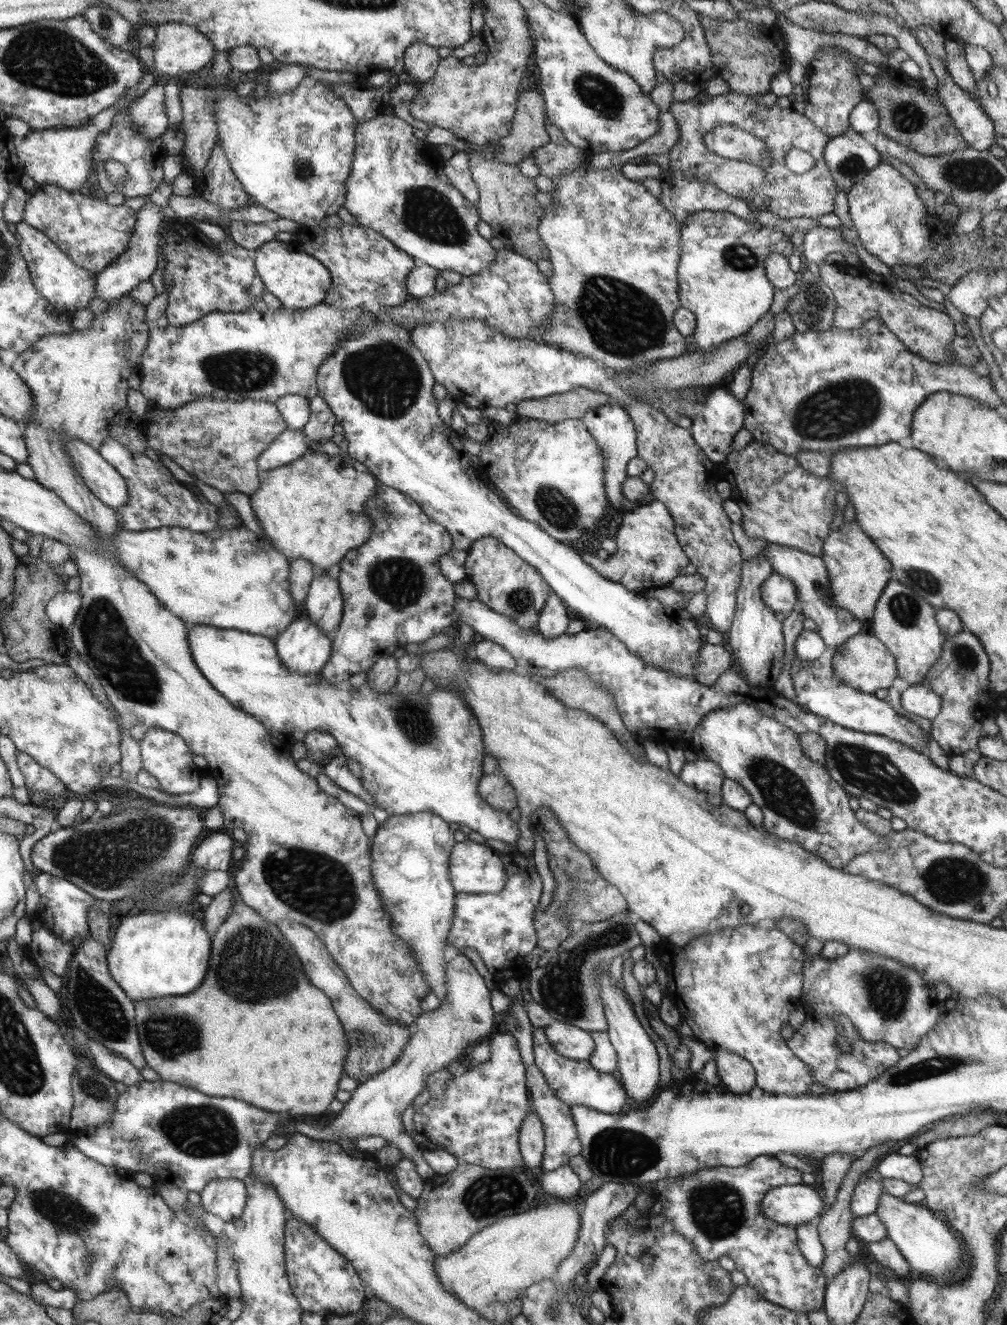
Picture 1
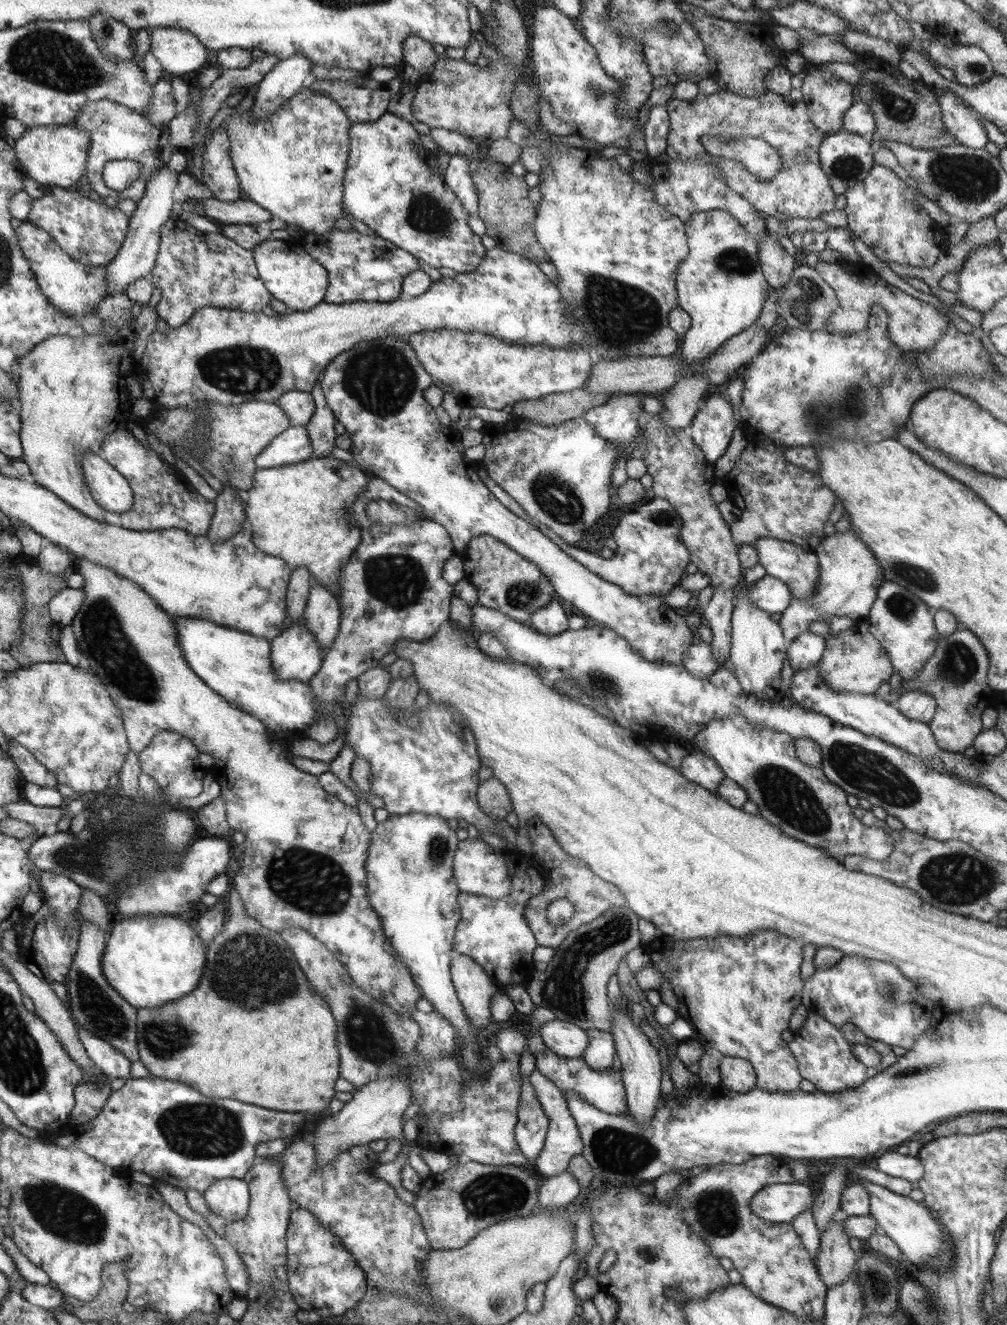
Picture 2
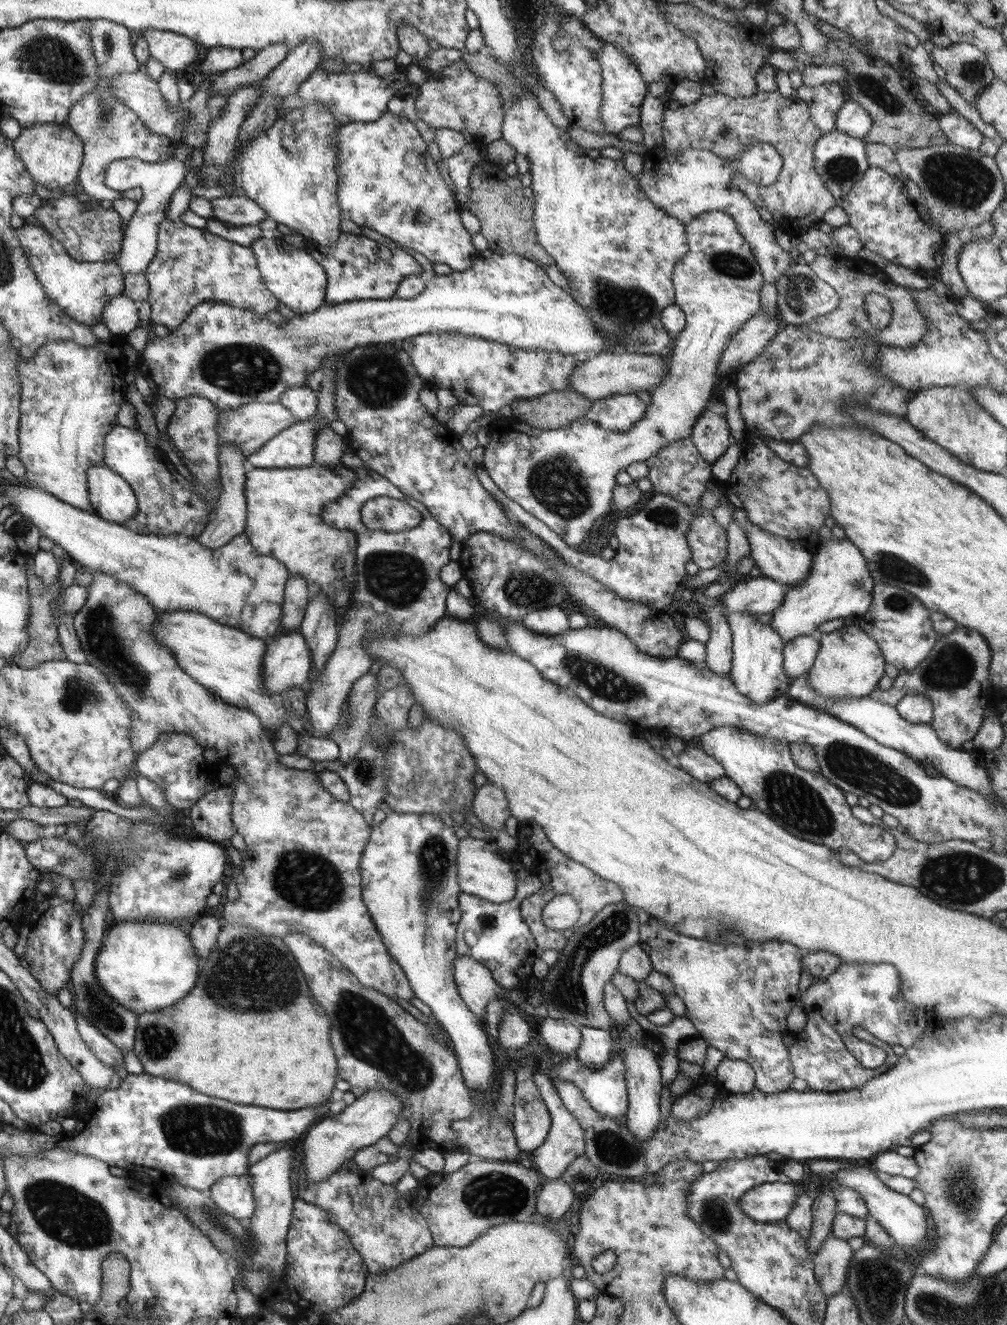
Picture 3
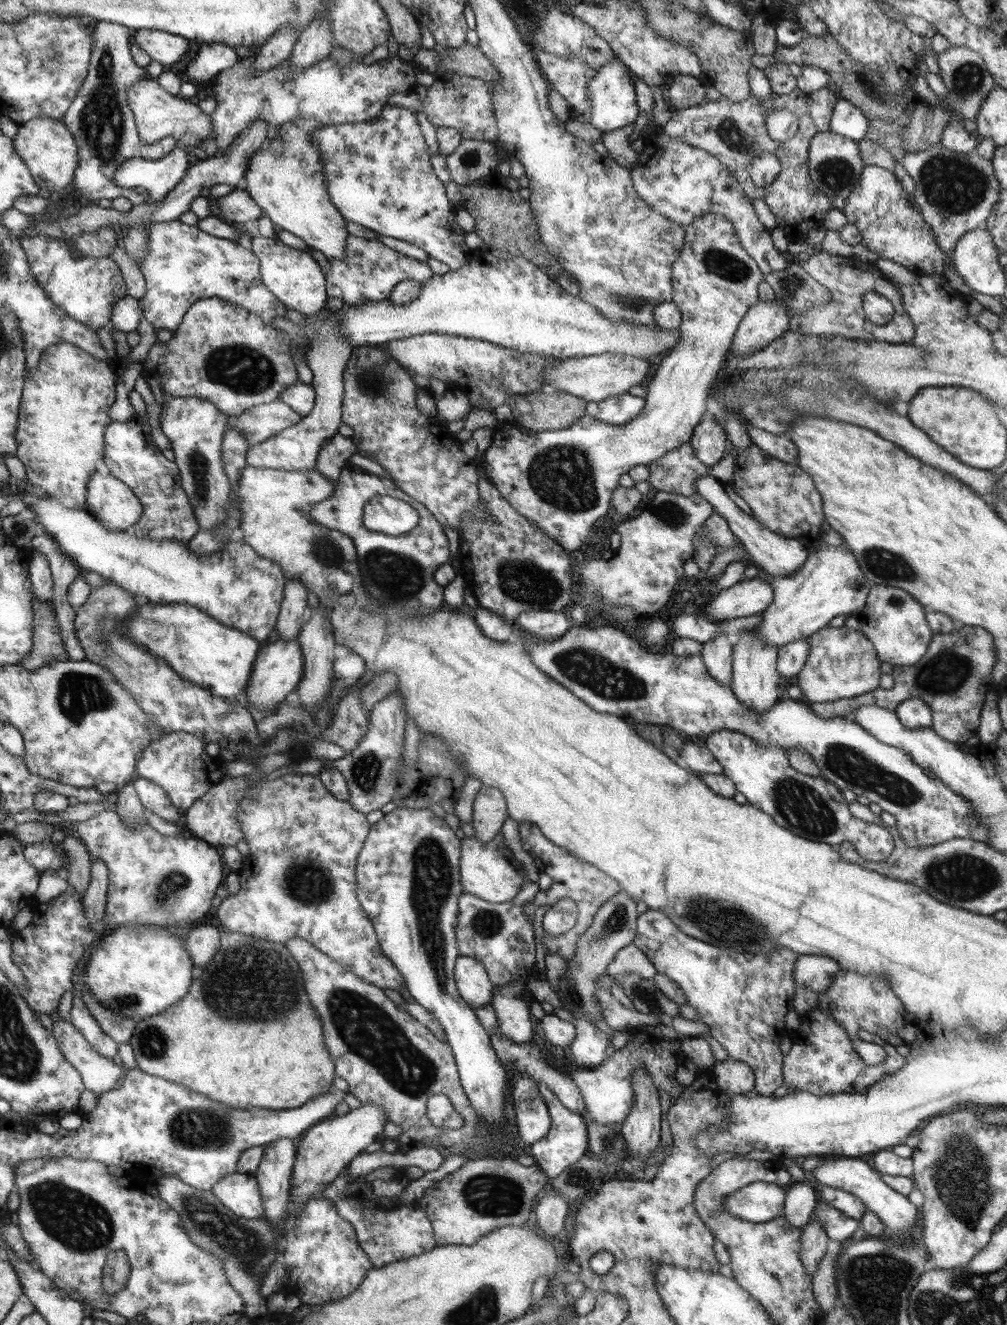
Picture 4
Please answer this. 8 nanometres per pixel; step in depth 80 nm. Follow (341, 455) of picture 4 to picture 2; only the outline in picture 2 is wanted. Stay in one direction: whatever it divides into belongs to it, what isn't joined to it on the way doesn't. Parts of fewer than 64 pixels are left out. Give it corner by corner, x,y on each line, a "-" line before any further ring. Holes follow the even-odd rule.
322,374
319,376
314,390
309,393
313,396
313,400
316,402
316,411
313,418
305,428
309,432
309,440
313,446
313,457
330,457
332,449
336,447
337,434
334,426
337,418
331,412
331,408
326,402
323,390
321,389

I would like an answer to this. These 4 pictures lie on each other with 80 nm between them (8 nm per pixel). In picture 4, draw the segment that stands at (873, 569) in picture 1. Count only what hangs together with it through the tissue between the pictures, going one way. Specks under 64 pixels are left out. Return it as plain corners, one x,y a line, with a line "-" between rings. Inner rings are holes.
823,542
797,571
785,577
773,577
769,583
774,593
773,603
761,612
757,634
764,644
775,647
809,637
837,616
859,615
871,585
846,544
834,547

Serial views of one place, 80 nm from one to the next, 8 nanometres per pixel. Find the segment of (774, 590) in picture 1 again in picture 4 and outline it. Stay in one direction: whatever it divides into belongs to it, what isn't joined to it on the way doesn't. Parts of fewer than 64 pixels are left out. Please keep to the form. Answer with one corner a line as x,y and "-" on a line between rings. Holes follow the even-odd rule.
743,578
734,586
716,594
716,600
712,600
706,606
707,618
719,623
760,614
770,603
773,603
773,598
774,593
769,581

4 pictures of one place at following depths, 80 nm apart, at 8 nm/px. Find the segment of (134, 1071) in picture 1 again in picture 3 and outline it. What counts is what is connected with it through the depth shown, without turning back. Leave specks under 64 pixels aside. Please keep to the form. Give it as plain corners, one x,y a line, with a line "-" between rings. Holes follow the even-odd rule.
74,1010
75,1019
77,1022
77,1030
80,1037
90,1050
108,1066
118,1066
123,1062
123,1052
121,1048
115,1046
102,1032
98,1031
98,1028
94,1027
94,1024
90,1023
88,1018
81,1015
80,1011

